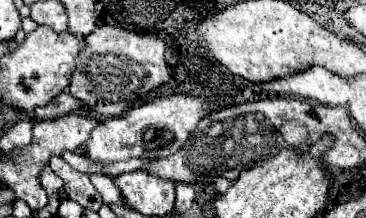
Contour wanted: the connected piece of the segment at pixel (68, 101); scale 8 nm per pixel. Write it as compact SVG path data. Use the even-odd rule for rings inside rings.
M62 92L52 102L48 102L46 106L36 108L34 112L36 112L38 120L50 120L50 118L58 118L58 116L64 116L64 114L70 114L70 112L78 112L80 108L82 108L80 100L76 100L68 92Z

